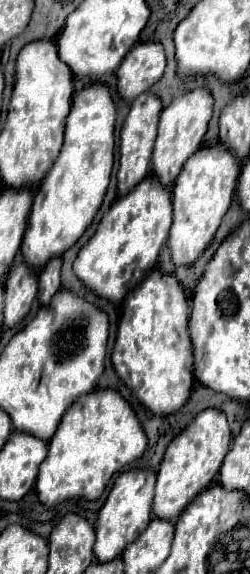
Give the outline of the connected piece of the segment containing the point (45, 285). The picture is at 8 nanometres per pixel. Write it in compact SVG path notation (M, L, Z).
M54 257L40 271L40 275L38 275L38 285L40 285L38 299L40 299L42 305L48 305L48 301L52 299L52 295L62 287L62 283L60 283L60 269L62 269L62 259Z

